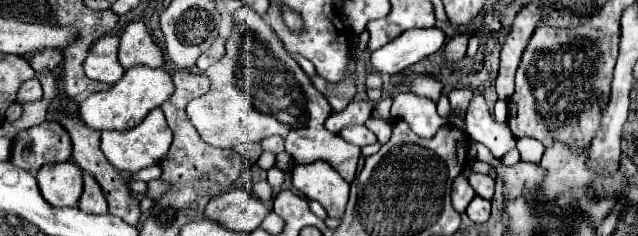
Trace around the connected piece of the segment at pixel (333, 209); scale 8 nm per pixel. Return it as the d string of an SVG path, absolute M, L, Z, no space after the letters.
M325 160L295 164L291 170L293 186L309 200L317 200L331 218L341 218L349 198L349 184Z

